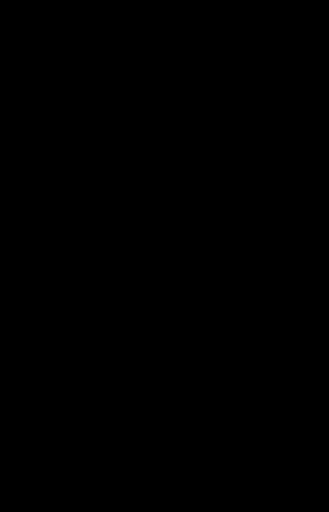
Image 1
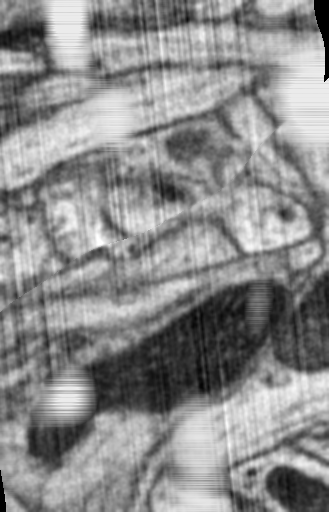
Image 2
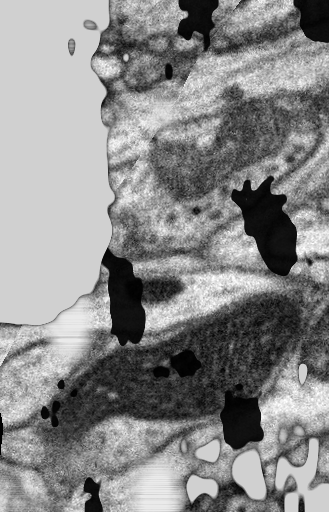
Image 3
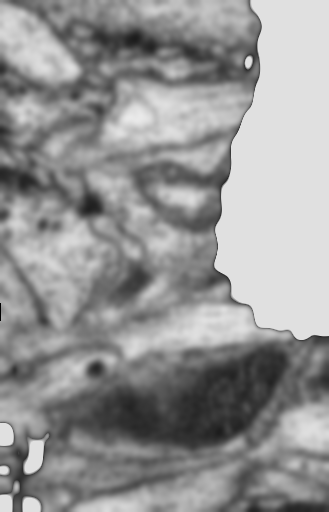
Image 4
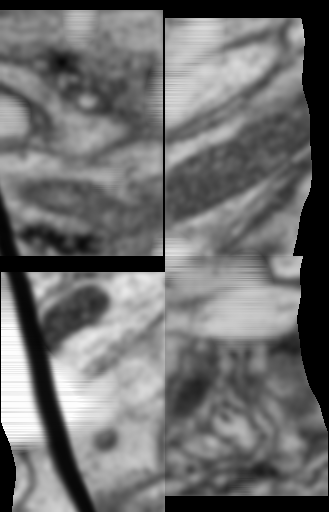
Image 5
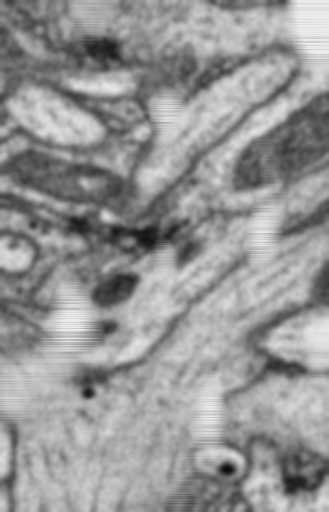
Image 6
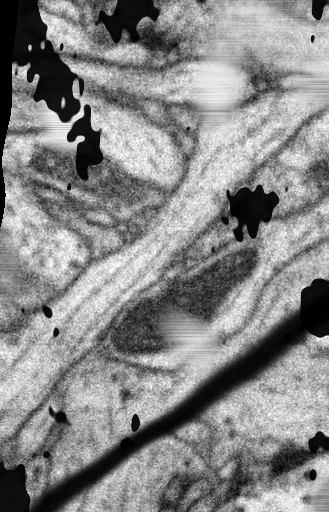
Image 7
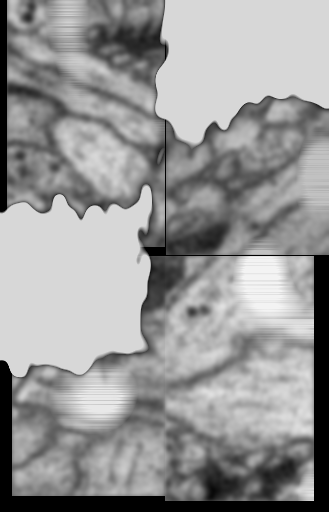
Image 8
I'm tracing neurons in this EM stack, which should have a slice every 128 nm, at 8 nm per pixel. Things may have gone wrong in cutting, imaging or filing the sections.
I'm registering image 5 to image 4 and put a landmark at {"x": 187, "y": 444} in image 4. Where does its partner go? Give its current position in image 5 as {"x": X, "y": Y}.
{"x": 141, "y": 468}

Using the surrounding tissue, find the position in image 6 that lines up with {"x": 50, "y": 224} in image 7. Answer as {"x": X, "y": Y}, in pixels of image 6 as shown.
{"x": 9, "y": 230}

